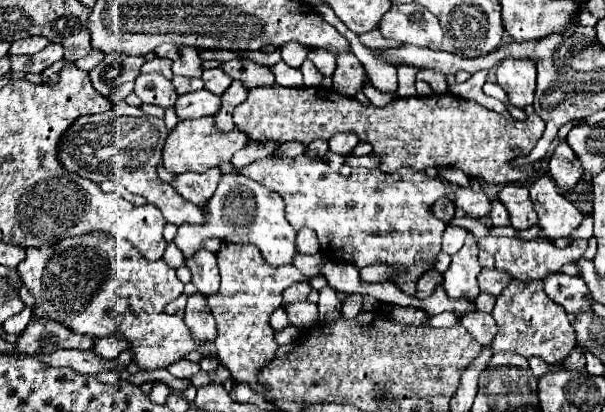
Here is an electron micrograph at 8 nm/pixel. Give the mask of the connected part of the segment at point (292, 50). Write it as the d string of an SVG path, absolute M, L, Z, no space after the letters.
M288 42L280 50L282 50L282 60L292 68L300 68L300 64L306 60L306 54L308 54L308 48L296 42Z

